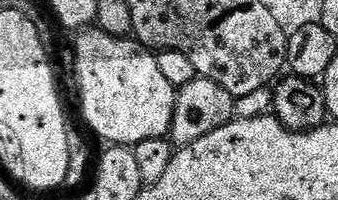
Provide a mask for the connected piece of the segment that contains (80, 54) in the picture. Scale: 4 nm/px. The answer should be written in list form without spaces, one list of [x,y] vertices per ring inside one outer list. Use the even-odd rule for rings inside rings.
[[[86,29],[74,43],[74,75],[78,78],[78,99],[82,102],[82,115],[86,123],[110,145],[134,148],[140,141],[152,141],[152,137],[167,138],[174,116],[176,88],[160,74],[157,54],[140,49],[133,37],[110,35],[99,29]]]

